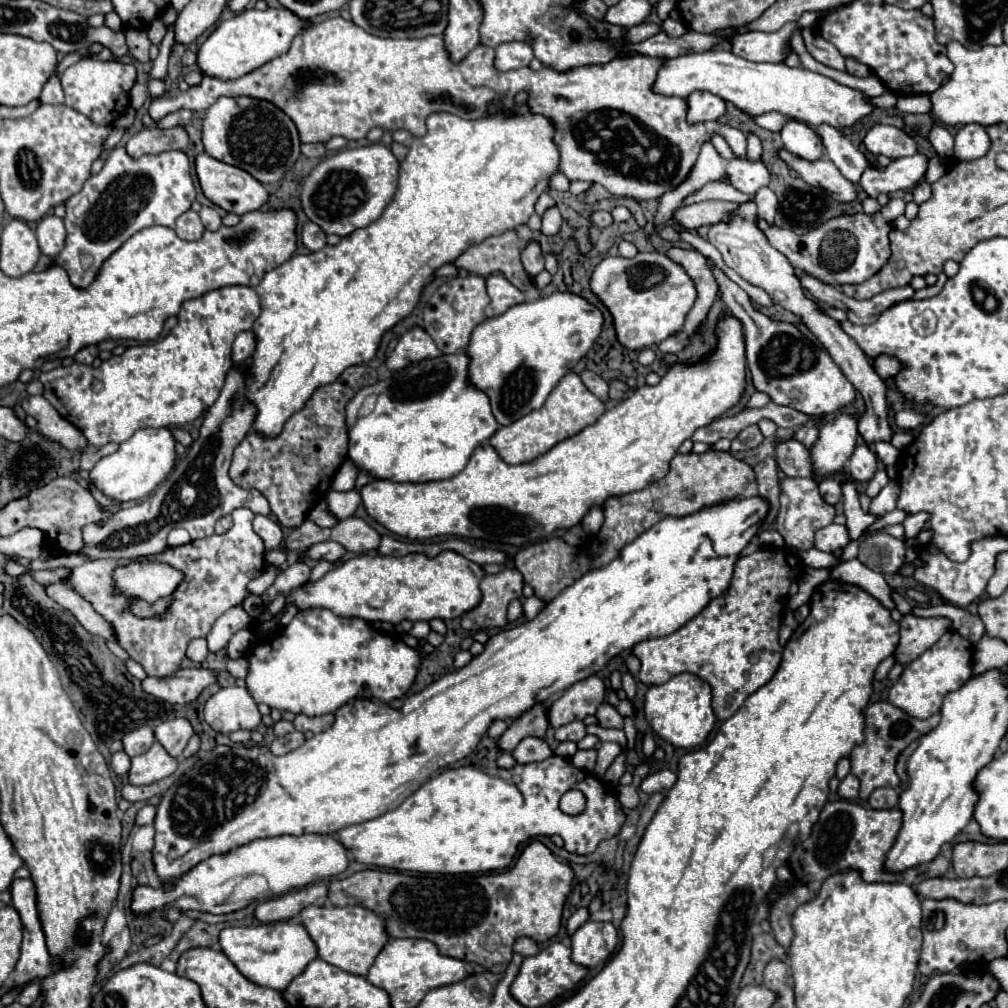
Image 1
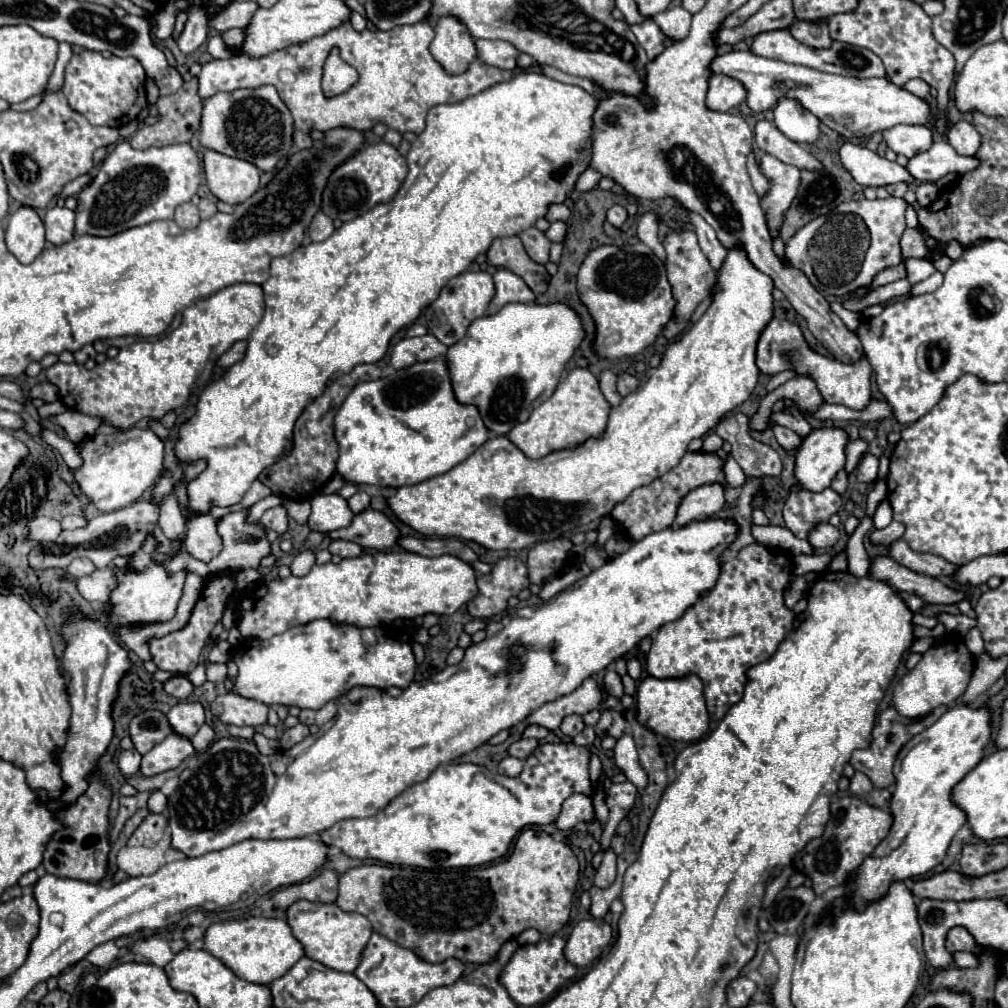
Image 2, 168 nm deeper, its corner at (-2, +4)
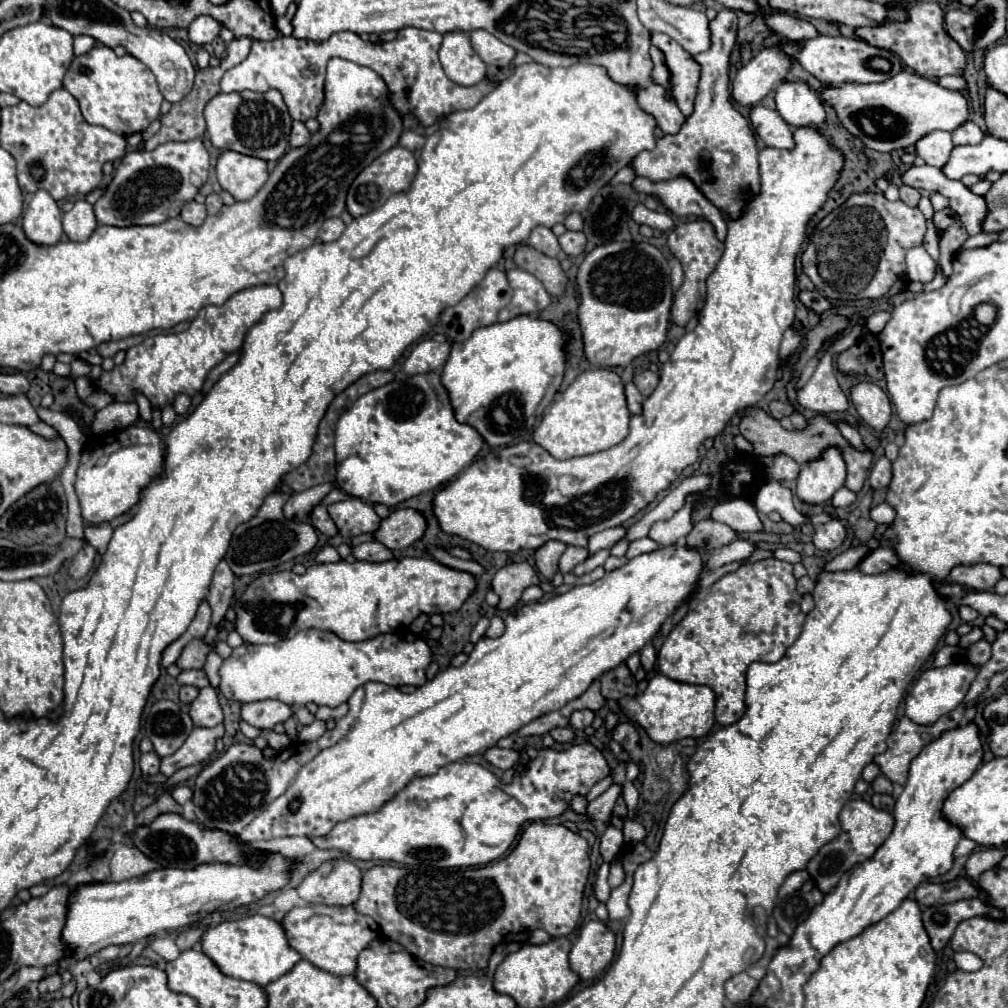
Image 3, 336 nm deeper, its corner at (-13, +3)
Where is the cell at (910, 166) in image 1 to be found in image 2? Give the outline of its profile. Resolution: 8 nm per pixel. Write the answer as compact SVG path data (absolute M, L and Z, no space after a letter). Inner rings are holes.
M945 139L937 141L929 151L909 159L907 165L909 173L921 183L935 183L949 173L965 175L977 167L979 167L979 159L975 155L971 157L959 155Z

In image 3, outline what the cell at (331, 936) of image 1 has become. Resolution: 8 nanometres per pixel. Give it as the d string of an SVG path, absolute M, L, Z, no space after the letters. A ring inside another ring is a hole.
M304 906L304 908L292 908L284 920L284 930L288 936L288 942L294 950L302 954L302 958L310 960L314 966L332 972L332 974L354 974L356 972L356 958L368 942L378 938L380 926L368 918L358 914L352 906Z

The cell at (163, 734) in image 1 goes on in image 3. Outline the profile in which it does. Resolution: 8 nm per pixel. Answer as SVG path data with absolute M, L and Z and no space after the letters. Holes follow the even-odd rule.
M212 686L200 690L198 698L190 704L190 718L194 726L212 728L222 722L222 708L218 704L218 696Z

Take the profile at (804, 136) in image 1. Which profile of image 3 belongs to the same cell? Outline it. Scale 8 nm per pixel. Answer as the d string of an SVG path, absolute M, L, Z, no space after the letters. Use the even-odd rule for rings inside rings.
M782 82L776 90L776 110L794 128L816 126L826 122L826 112L820 98L802 82Z

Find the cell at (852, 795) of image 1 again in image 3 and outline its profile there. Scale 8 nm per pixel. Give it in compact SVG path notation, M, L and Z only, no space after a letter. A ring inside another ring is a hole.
M880 774L870 786L872 786L872 790L878 792L878 794L892 794L892 782L890 782L886 776L882 776L882 774Z

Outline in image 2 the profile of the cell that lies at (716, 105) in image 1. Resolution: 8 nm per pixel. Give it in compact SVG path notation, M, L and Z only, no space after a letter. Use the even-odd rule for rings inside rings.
M713 75L709 81L709 93L707 93L707 105L713 111L729 111L737 107L741 101L745 101L747 91L741 81L729 77L729 75Z

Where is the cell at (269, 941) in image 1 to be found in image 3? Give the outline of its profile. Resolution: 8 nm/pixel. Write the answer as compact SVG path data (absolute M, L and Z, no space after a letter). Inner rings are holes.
M254 914L248 918L240 918L234 922L222 922L212 926L202 936L202 952L208 954L222 974L254 982L258 986L266 986L276 978L284 976L296 962L302 960L302 954L292 950L288 944L284 926L272 918Z

